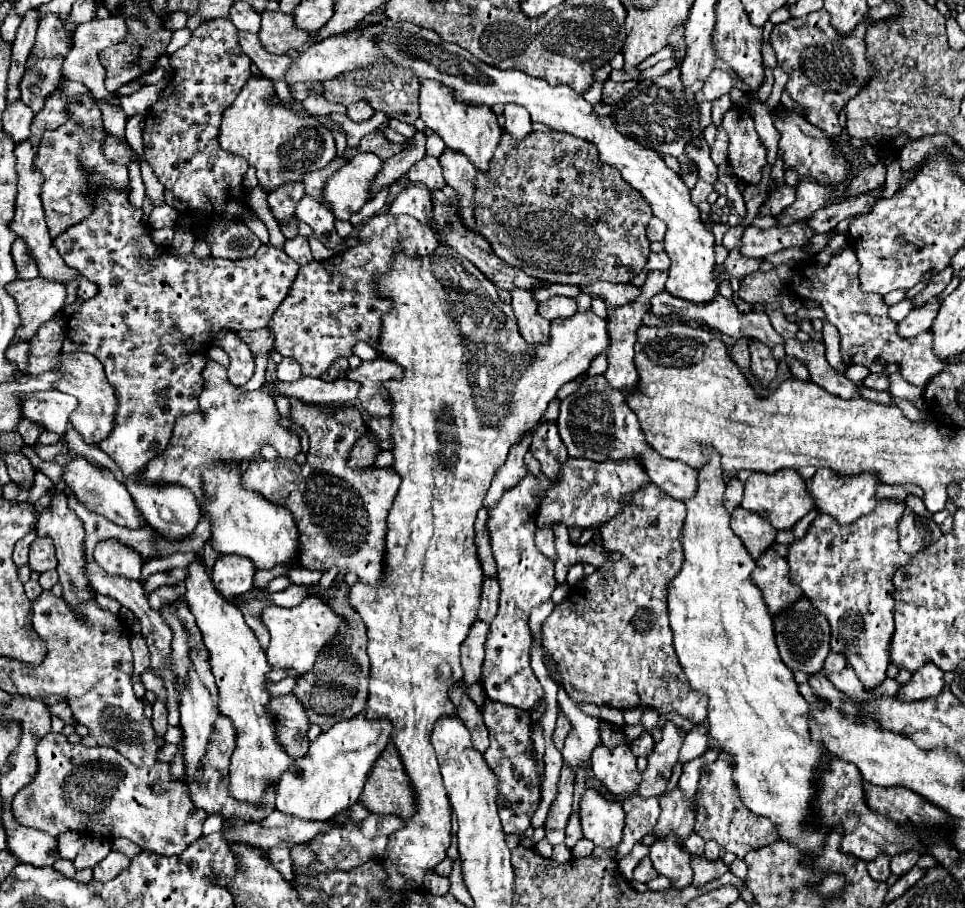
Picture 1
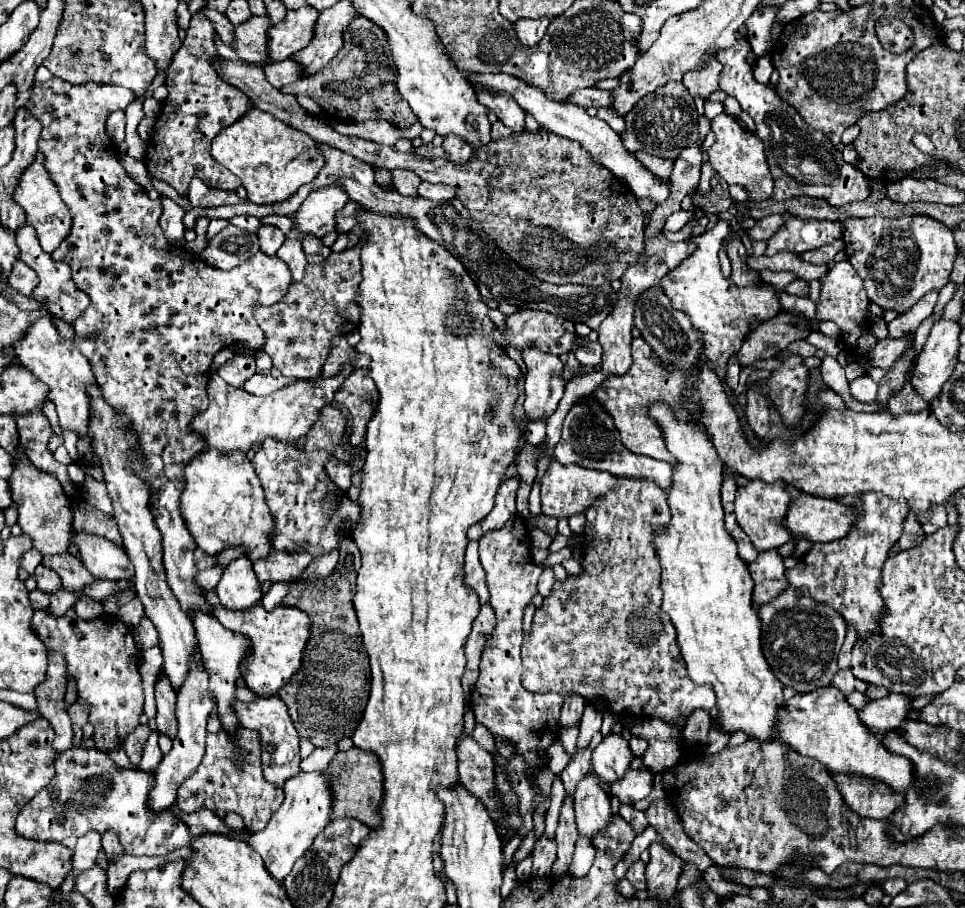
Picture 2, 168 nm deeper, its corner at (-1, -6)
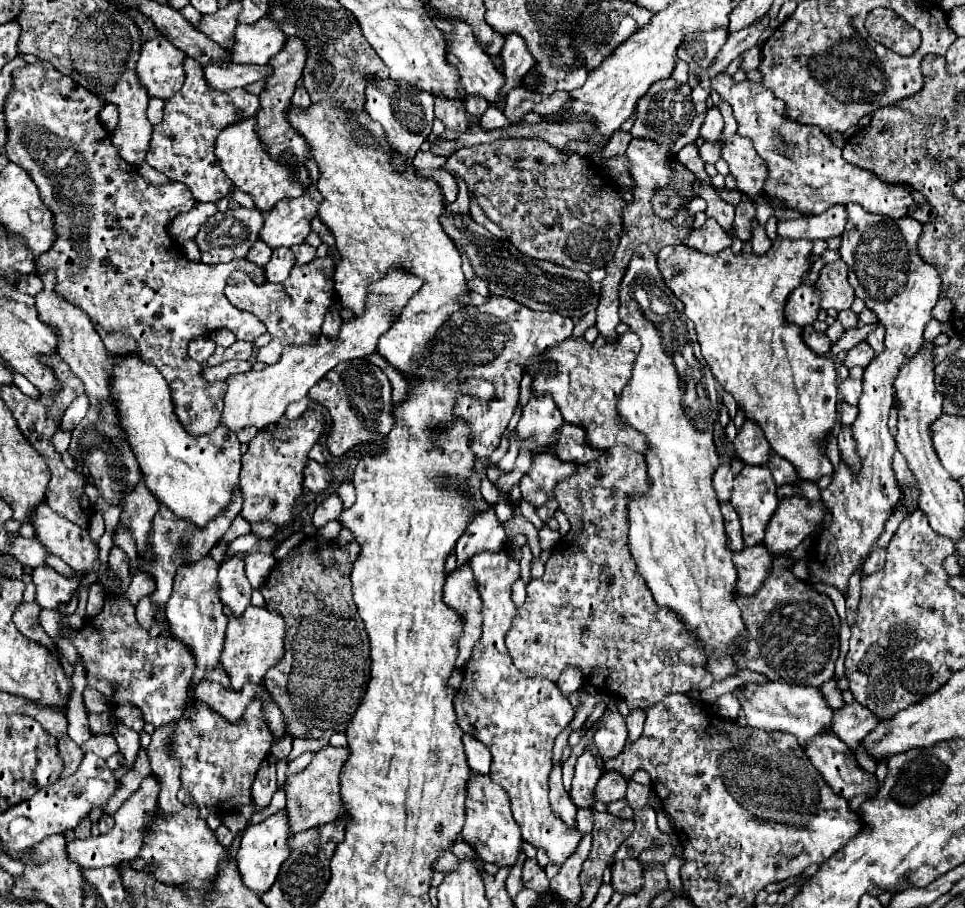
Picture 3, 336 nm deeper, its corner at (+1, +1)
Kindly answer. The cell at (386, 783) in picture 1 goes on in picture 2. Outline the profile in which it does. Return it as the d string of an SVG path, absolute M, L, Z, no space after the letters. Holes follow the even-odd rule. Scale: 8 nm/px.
M351 747L349 751L339 751L333 757L333 763L329 765L333 775L333 819L337 817L355 817L361 823L375 829L379 823L383 823L383 817L379 815L379 807L383 803L383 769L379 763L379 757L371 751L363 751L361 747Z

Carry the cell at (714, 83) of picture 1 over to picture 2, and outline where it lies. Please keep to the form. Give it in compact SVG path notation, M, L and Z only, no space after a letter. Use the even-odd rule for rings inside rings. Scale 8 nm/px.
M713 57L709 59L711 63L707 63L705 69L701 71L689 71L683 77L683 83L687 87L687 91L693 97L703 97L709 99L711 93L715 93L719 89L719 73L721 73L721 63Z

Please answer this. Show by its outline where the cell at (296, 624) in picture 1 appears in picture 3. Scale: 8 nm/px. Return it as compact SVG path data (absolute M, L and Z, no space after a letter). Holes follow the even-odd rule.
M249 606L241 616L233 616L229 608L225 608L225 614L229 618L229 624L219 662L231 680L231 688L239 690L247 682L261 684L265 672L283 658L283 638L285 638L283 618L277 612L269 612L267 608L257 606Z

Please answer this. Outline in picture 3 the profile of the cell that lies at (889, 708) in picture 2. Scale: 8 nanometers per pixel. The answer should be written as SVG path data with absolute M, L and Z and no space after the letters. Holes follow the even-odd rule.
M853 702L849 706L839 708L833 714L833 734L843 740L851 750L859 746L859 742L879 724L879 720L861 704Z

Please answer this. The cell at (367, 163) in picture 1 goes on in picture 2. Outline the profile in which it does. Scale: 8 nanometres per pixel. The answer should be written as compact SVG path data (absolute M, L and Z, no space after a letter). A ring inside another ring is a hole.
M333 183L311 191L299 211L295 213L295 227L301 233L313 233L317 237L323 237L335 231L335 217L347 203L349 195L341 187L341 183Z

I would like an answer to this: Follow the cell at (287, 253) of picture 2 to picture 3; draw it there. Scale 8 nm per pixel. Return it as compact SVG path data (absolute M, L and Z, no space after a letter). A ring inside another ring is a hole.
M277 248L271 260L265 264L265 278L267 282L283 282L291 268L295 266L295 256L289 248Z

